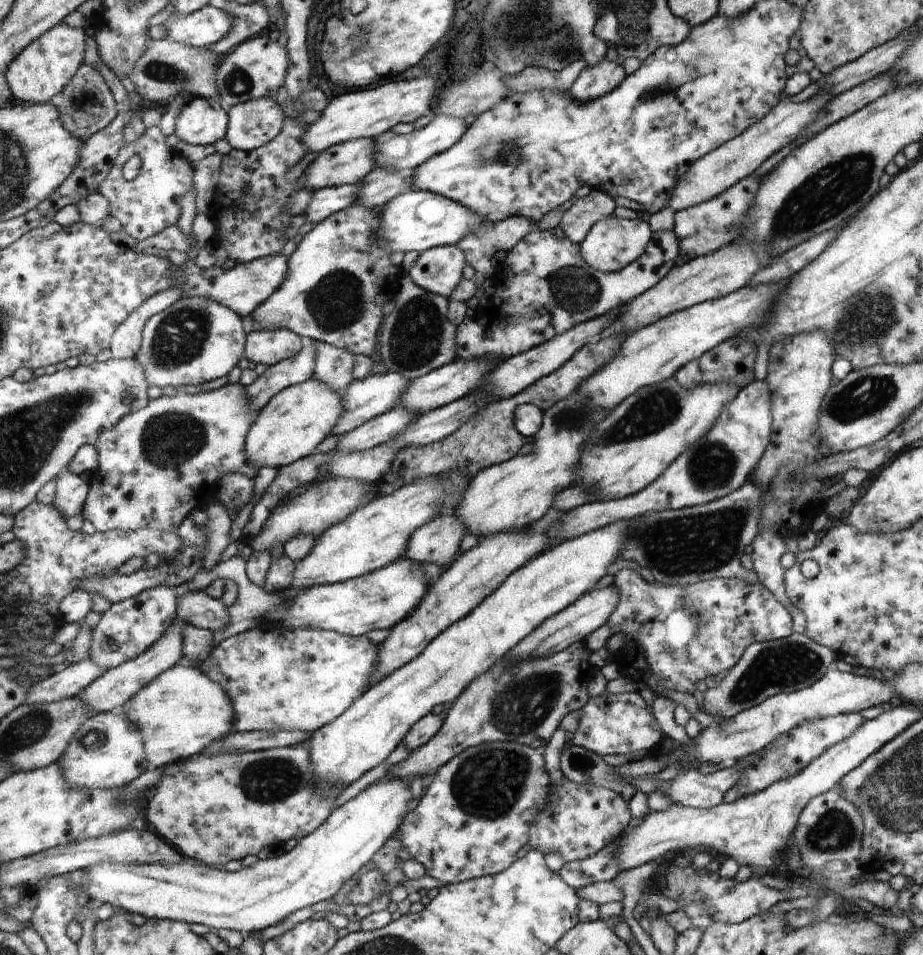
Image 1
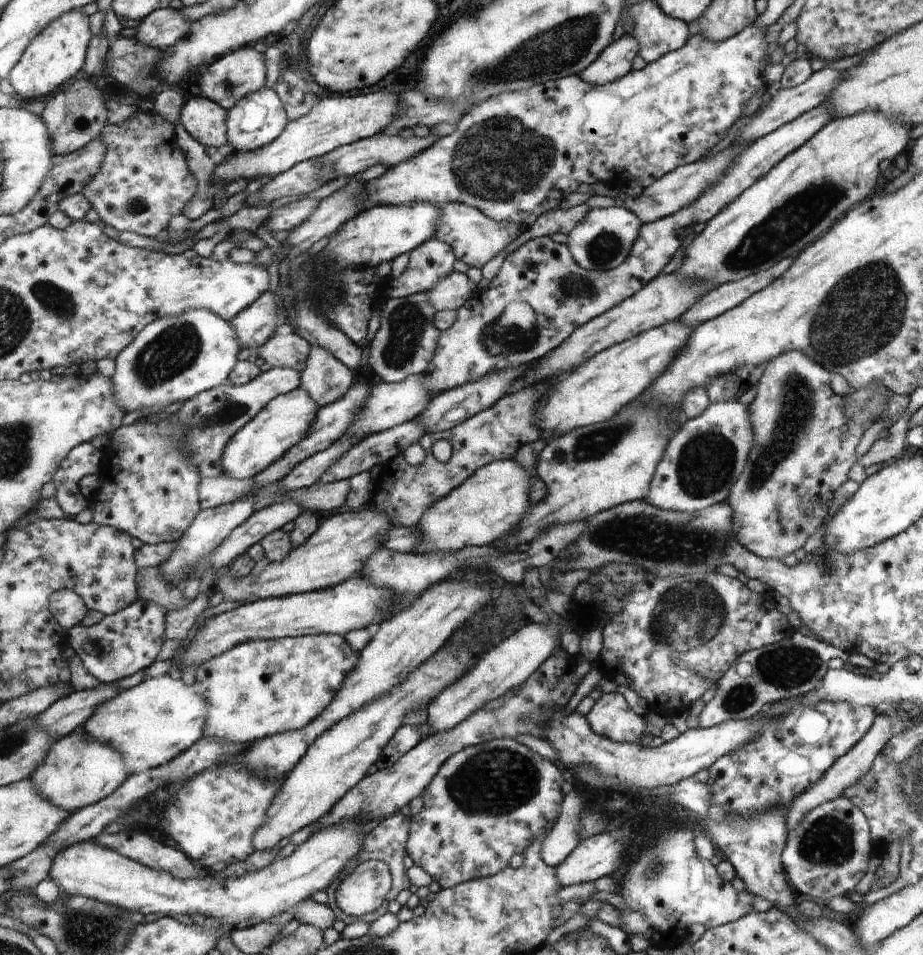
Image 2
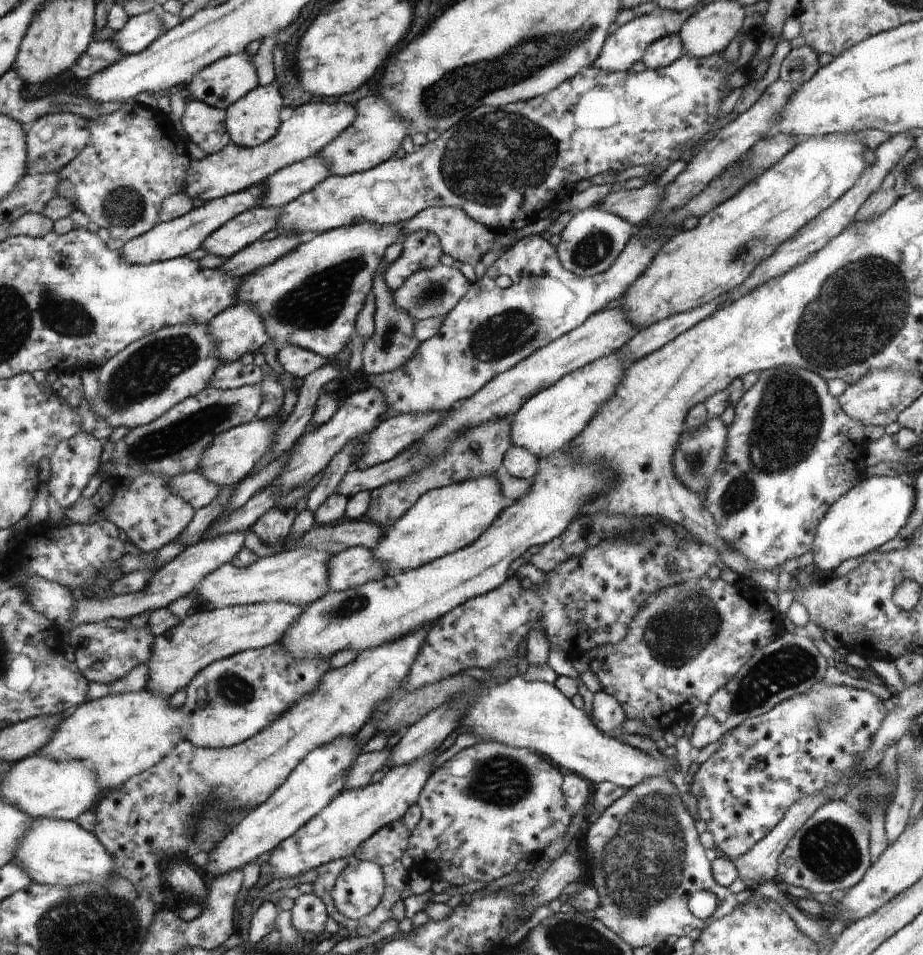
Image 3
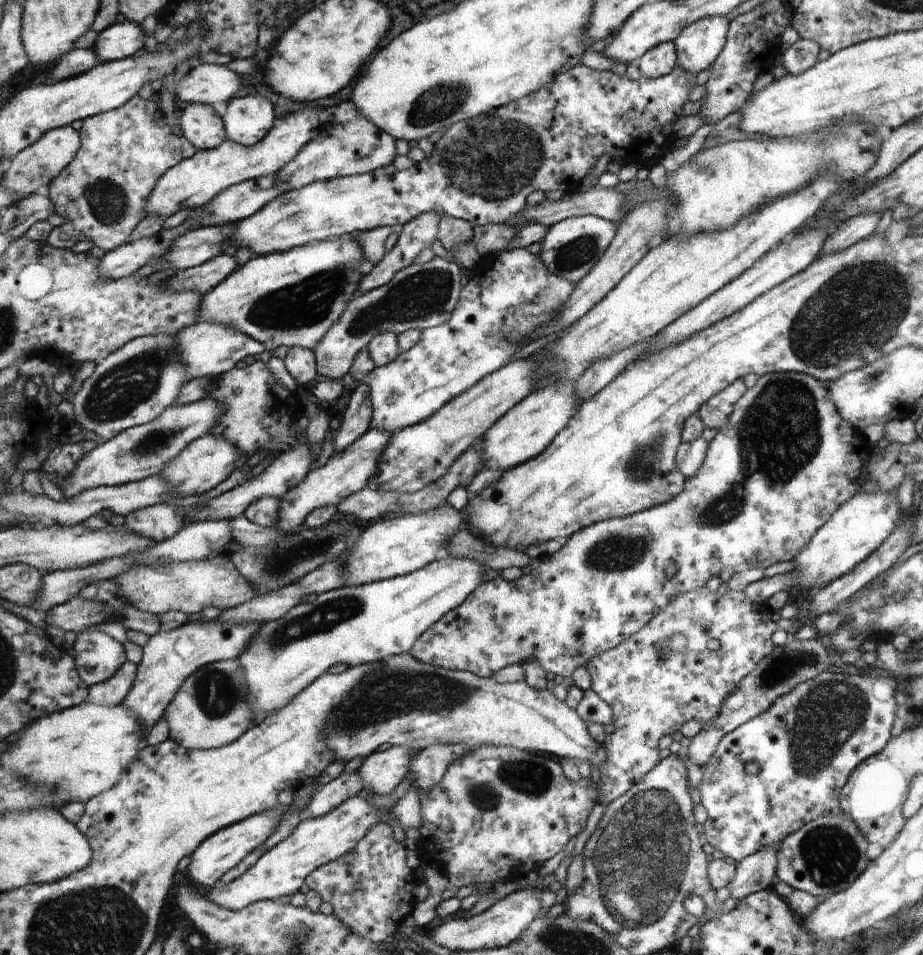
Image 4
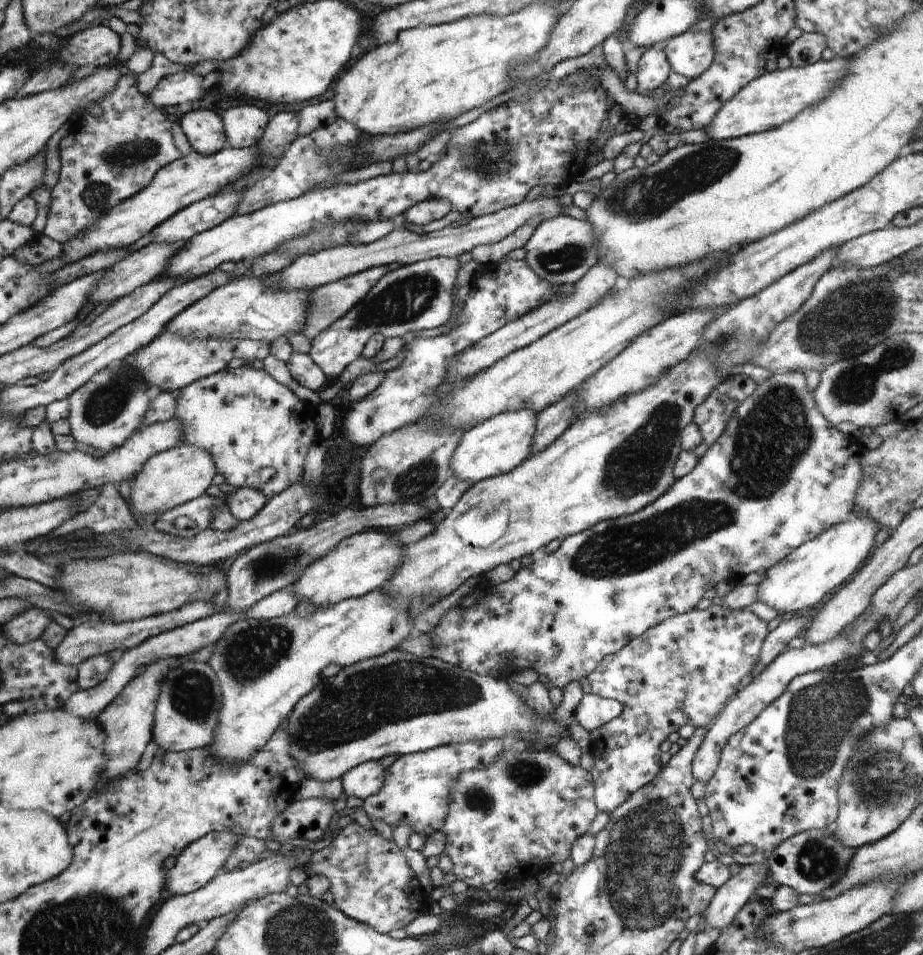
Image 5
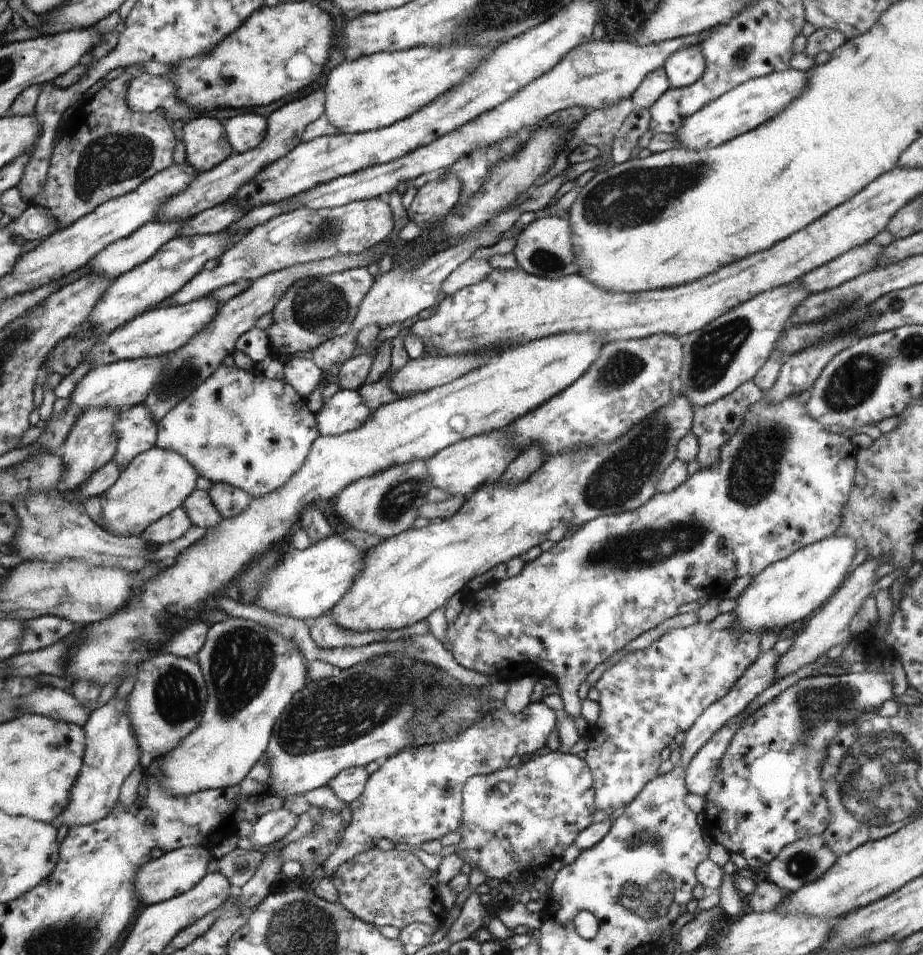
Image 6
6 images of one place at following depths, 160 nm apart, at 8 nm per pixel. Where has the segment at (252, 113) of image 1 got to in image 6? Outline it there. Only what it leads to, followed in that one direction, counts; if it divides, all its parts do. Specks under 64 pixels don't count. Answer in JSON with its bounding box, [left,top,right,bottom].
[223,114,268,153]

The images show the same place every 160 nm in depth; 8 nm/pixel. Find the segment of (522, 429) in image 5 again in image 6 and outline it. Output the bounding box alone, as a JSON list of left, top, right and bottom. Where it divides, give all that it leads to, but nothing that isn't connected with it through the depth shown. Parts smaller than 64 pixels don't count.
[425,429,518,498]

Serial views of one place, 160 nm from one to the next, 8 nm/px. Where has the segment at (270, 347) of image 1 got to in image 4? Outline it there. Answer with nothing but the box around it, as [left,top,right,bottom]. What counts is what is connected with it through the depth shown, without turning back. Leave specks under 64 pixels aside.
[283,347,320,388]

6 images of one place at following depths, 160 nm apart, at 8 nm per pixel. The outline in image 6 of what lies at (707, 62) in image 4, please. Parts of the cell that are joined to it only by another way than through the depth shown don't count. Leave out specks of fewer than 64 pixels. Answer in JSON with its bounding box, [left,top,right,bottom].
[663,45,706,89]

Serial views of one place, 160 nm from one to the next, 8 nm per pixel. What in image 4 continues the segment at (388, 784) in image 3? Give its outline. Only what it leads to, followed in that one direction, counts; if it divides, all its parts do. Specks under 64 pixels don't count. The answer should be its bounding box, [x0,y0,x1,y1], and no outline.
[207,795,389,911]

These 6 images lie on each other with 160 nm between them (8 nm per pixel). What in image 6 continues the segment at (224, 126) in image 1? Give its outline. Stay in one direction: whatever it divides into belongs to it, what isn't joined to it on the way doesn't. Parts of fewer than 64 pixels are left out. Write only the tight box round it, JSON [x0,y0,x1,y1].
[184,116,234,173]

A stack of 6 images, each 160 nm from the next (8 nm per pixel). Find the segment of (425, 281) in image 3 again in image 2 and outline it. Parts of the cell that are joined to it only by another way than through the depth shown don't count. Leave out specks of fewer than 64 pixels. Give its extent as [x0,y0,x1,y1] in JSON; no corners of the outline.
[426,272,478,311]

